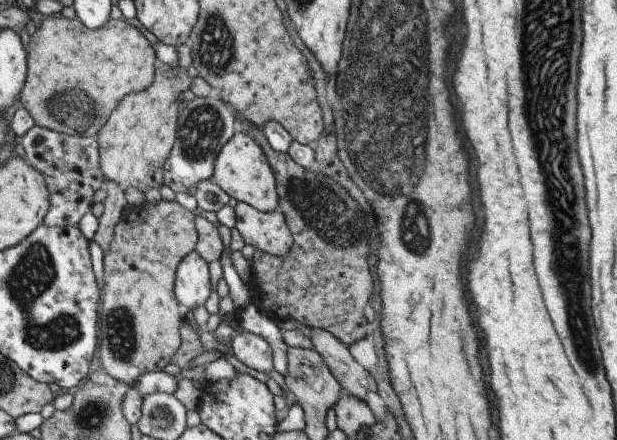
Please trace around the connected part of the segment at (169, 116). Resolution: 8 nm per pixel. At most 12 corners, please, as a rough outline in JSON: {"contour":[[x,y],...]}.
{"contour":[[158,63],[98,131],[100,171],[161,189],[188,68]]}

